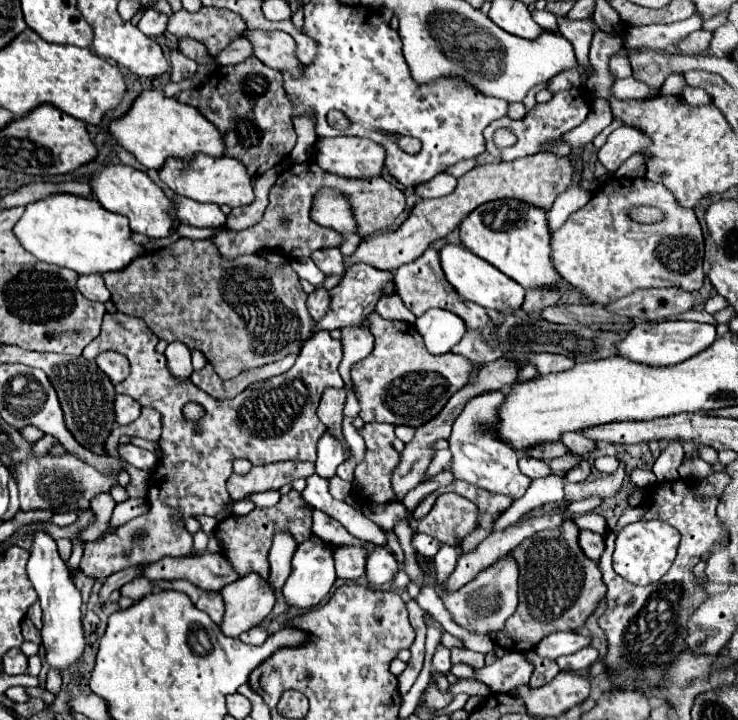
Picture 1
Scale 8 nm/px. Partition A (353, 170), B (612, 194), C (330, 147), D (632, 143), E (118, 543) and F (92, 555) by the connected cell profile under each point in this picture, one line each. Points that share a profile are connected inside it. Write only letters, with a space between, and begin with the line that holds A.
A C
B
D
E F

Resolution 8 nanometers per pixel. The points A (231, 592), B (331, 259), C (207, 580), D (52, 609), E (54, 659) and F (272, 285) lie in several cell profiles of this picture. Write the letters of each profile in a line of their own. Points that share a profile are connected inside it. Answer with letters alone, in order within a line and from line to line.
A
B
C
D E
F

